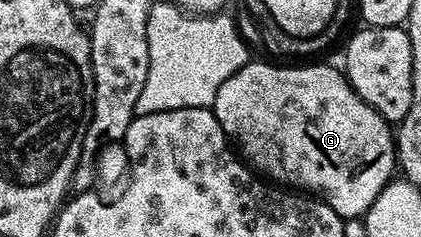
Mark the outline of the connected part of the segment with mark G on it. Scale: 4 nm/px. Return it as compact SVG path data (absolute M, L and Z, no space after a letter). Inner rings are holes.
M316 62L301 63L304 64L301 68L279 68L276 64L246 63L242 66L242 70L230 74L230 78L226 78L226 82L222 82L222 86L218 86L218 94L214 98L211 109L218 118L224 135L227 136L229 141L234 145L235 151L239 153L257 173L263 174L269 181L279 182L284 186L295 186L300 190L307 190L313 197L319 198L323 200L325 204L330 205L344 220L354 220L368 213L370 206L374 206L374 198L378 198L378 194L394 179L394 173L398 168L394 128L389 121L382 118L382 114L378 114L378 110L371 108L371 106L352 89L351 82L339 67L331 68L328 64L312 63Z

